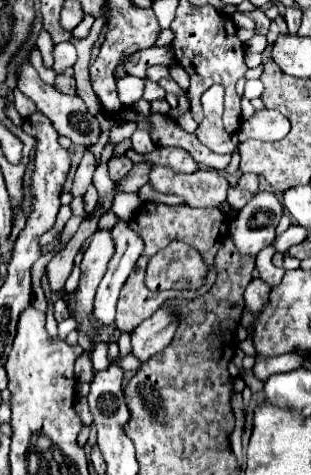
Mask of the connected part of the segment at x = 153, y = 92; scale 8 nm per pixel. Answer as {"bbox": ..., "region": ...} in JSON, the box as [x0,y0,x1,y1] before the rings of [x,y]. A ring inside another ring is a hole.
{"bbox":[143,80,165,102],"region":[[[147,80],[143,98],[145,98],[145,100],[149,100],[149,102],[153,102],[153,100],[157,100],[157,98],[165,98],[165,90],[163,90],[163,88],[161,88],[157,82],[151,82],[151,80]]]}

